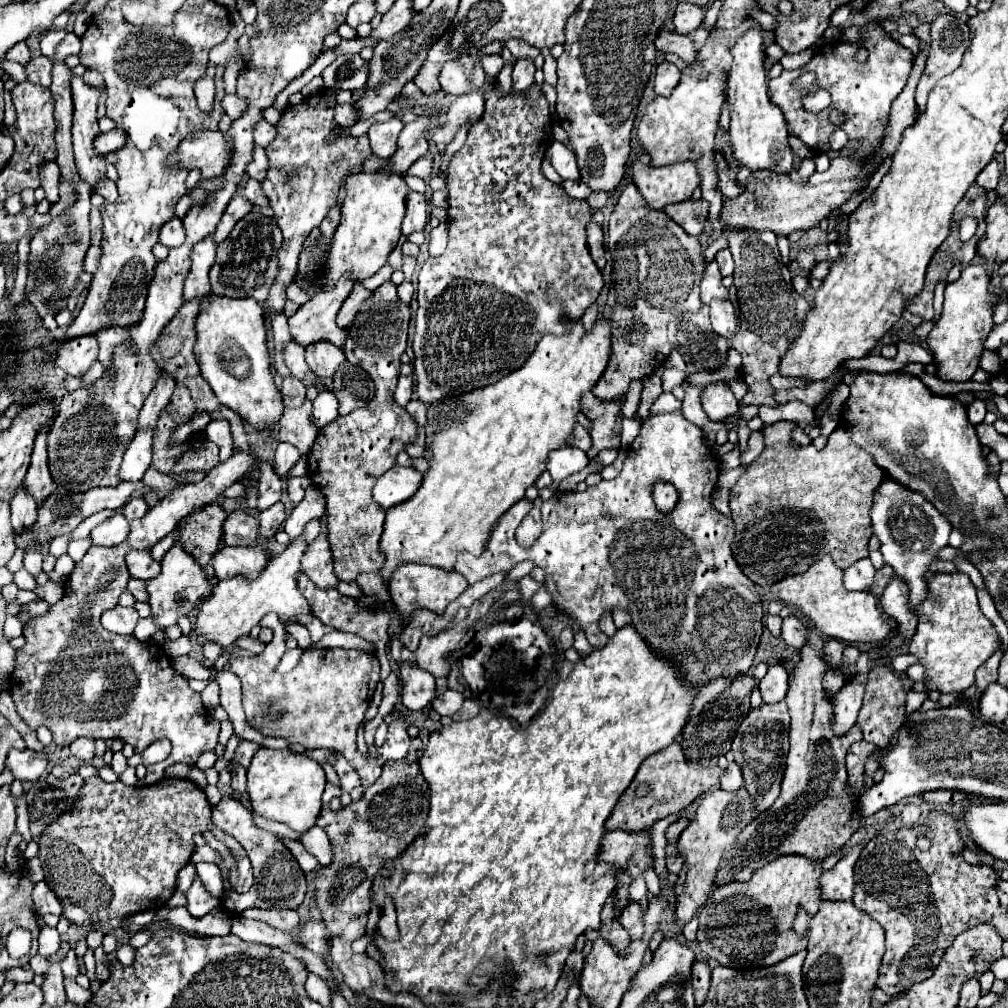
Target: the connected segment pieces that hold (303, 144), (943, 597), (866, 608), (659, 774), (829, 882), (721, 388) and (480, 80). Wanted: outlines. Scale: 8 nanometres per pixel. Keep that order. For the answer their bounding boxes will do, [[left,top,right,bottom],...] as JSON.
[[261,89,371,329],[909,573,999,693],[771,555,891,643],[605,743,723,833],[821,847,861,901],[701,381,737,421],[439,43,501,95]]

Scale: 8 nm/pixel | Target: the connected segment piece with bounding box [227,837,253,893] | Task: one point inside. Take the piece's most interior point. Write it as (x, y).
(242, 879)

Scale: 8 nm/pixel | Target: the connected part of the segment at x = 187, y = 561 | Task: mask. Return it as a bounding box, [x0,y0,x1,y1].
[147,545,211,627]

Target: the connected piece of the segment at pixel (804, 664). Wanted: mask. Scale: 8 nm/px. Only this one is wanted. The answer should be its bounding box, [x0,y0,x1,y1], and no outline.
[715,627,863,887]

